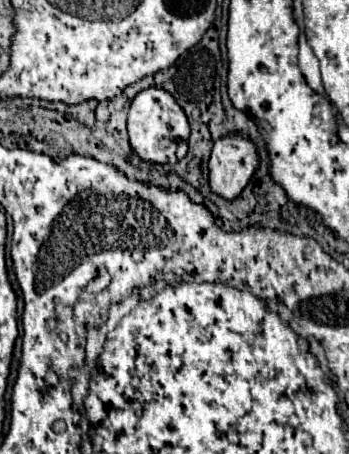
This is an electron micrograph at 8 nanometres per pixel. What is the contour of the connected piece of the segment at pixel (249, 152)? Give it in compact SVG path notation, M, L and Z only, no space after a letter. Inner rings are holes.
M240 133L224 135L214 143L210 157L210 187L224 199L234 199L248 185L260 165L256 145Z

